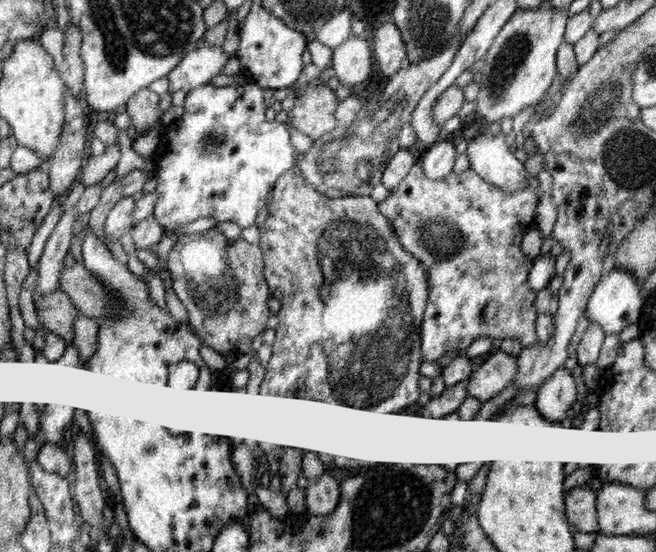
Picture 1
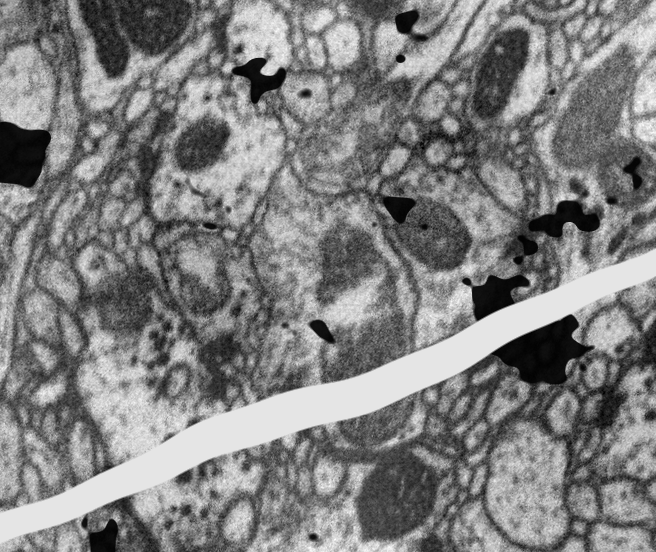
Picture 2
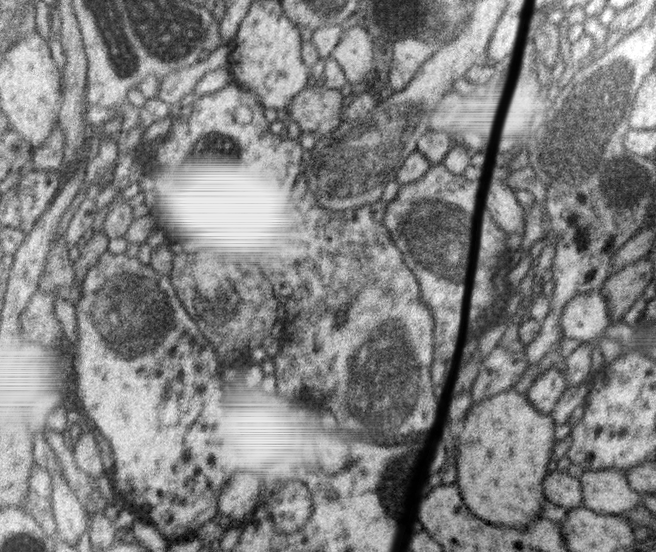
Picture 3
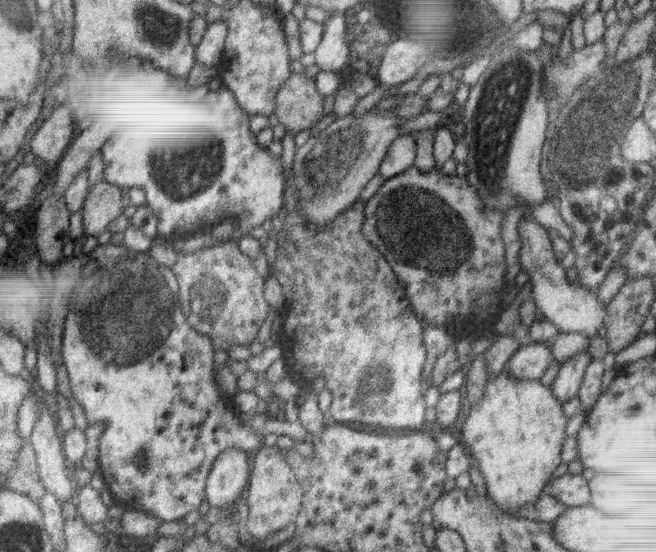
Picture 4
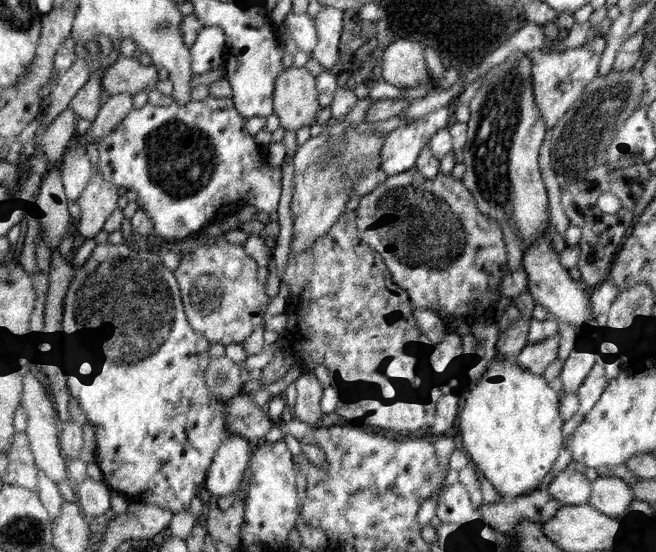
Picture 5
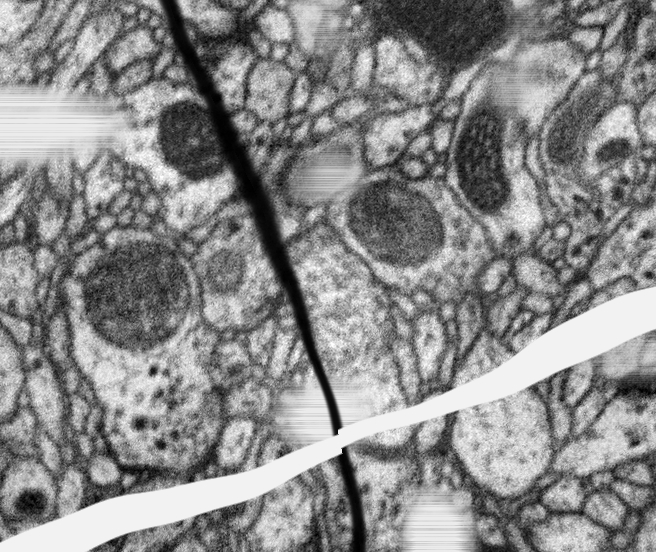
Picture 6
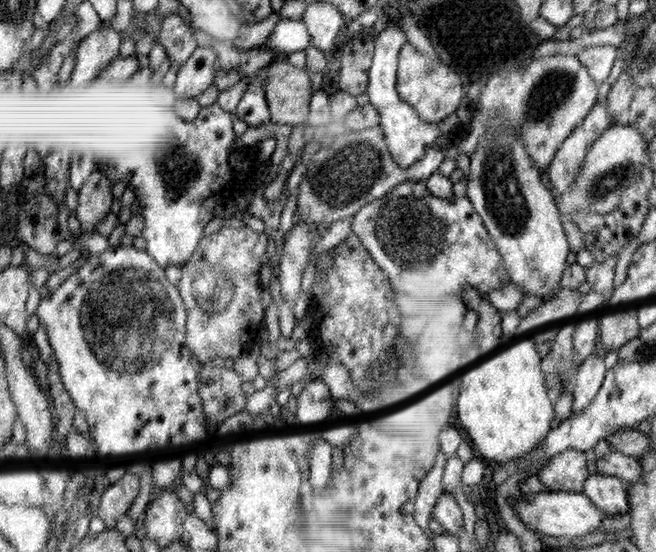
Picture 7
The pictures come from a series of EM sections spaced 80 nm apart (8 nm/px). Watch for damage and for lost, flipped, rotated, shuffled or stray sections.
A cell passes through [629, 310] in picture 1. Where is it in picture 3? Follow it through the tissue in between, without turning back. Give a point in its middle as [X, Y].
[587, 318]

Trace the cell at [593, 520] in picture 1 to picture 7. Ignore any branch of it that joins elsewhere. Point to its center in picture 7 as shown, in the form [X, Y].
[568, 472]

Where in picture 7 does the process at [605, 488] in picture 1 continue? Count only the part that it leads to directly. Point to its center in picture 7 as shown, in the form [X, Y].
[609, 494]

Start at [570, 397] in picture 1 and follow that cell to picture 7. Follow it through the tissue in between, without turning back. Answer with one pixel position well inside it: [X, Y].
[588, 330]

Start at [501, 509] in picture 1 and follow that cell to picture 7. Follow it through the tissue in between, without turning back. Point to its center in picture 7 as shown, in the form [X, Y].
[503, 403]

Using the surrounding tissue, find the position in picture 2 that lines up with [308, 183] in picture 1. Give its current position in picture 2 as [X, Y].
[302, 182]

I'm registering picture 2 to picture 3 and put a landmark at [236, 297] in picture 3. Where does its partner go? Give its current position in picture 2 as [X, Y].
[223, 282]

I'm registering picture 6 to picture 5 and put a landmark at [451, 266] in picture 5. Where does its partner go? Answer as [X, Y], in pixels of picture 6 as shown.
[435, 262]

